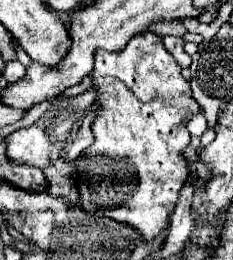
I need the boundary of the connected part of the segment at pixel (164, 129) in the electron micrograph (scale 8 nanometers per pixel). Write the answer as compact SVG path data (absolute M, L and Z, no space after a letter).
M146 31L134 35L118 53L96 51L92 85L100 93L98 103L102 105L102 113L92 123L94 143L78 157L78 187L82 207L88 213L132 227L146 243L152 243L170 227L170 215L178 203L178 195L182 187L188 185L188 167L182 155L190 145L186 123L200 113L198 103L192 99L188 81L180 73L180 65L164 49L160 39L160 35Z

